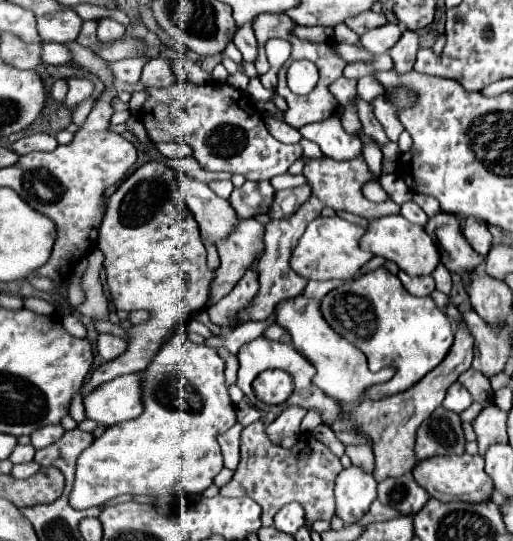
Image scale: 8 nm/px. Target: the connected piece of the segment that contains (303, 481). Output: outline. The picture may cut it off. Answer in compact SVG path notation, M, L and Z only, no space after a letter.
M261 421L249 425L241 433L241 463L233 479L221 487L223 497L251 497L263 509L263 525L273 525L275 513L289 503L299 503L305 509L305 521L331 521L335 515L333 485L335 477L343 471L339 457L335 457L325 443L315 439L311 433L299 435L299 441L291 449L273 445L265 433Z

